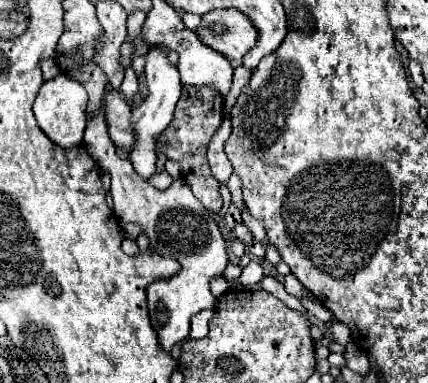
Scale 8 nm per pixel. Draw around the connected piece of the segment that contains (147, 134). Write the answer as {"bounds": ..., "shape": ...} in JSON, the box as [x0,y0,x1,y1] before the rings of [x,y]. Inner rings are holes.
{"bounds":[130,45,180,179],"shape":[[[154,45],[148,49],[146,53],[146,65],[144,65],[144,77],[146,77],[146,87],[148,87],[148,95],[142,101],[142,105],[138,105],[136,109],[132,109],[132,127],[136,131],[136,145],[134,151],[130,155],[130,161],[134,165],[134,169],[140,173],[140,177],[148,179],[152,173],[156,173],[156,137],[168,127],[168,123],[172,121],[174,115],[174,107],[176,101],[180,99],[180,73],[176,69],[176,65],[168,59],[168,47],[164,45]]]}

